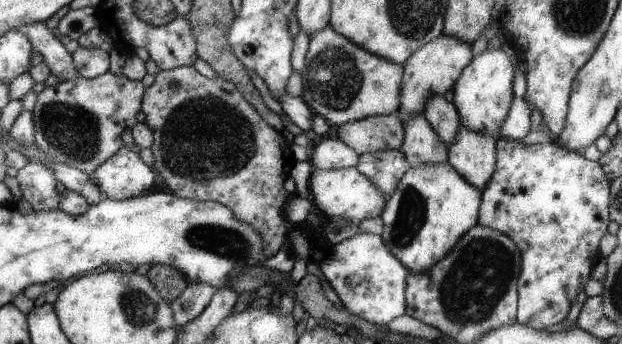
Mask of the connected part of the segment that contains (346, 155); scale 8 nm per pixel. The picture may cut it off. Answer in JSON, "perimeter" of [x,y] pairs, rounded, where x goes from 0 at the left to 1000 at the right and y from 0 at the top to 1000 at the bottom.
{"perimeter":[[[537,390],[508,404],[500,471],[503,491],[532,494],[569,488],[577,451],[569,430],[543,404]]]}

